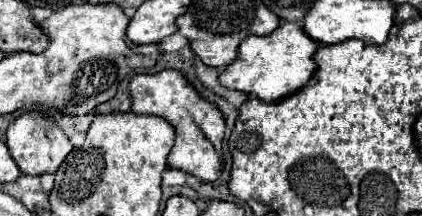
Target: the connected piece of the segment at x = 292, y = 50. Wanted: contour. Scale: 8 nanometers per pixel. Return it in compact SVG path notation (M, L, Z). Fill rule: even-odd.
M291 22L279 26L267 36L247 36L239 44L235 62L225 66L225 70L219 74L219 84L229 90L255 94L265 102L277 102L279 98L297 92L309 80L311 72L315 72L315 50L315 42L307 40L307 36L303 36L303 28Z

